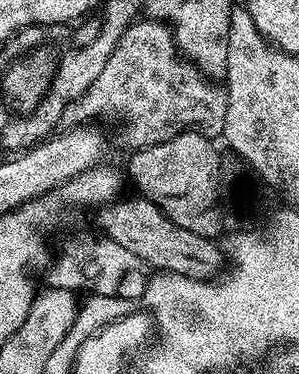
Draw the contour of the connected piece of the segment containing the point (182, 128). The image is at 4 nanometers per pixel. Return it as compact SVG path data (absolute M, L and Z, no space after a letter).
M138 19L123 31L111 59L99 71L99 79L82 97L75 99L65 109L64 124L69 127L81 127L86 123L97 123L100 117L121 117L121 141L136 151L163 143L179 133L196 131L210 139L217 139L224 134L227 119L227 99L225 90L216 80L210 79L191 61L185 60L177 51L173 42L173 31L163 21Z

